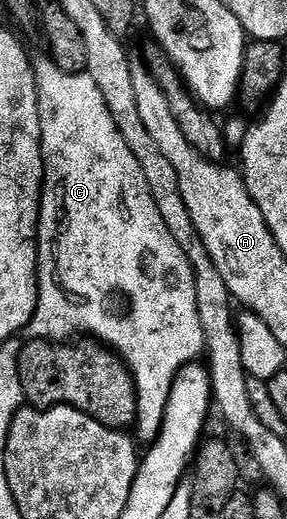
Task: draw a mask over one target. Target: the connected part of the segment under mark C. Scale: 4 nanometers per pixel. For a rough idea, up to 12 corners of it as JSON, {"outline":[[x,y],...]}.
{"outline":[[34,60],[30,334],[127,361],[154,443],[204,354],[195,267],[90,73]]}

